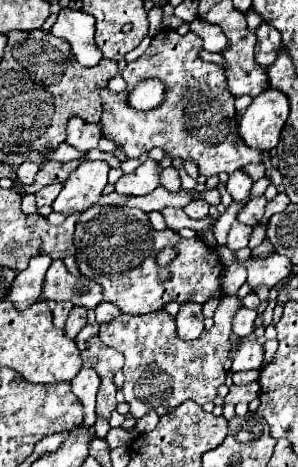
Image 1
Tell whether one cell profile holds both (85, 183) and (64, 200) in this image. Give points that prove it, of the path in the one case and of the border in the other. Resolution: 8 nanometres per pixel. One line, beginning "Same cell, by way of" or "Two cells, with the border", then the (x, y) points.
Same cell, by way of (77, 186)

